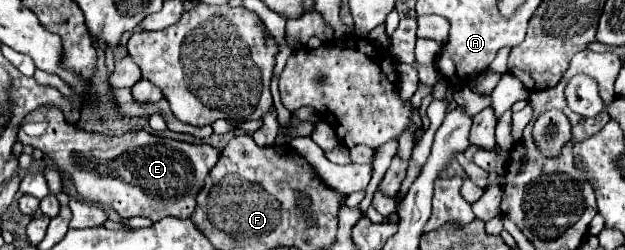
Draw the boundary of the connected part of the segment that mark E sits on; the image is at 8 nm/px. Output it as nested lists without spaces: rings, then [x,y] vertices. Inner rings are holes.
[[[54,107],[30,112],[18,130],[18,140],[46,156],[52,156],[58,168],[72,178],[78,194],[98,206],[114,208],[122,218],[146,216],[152,222],[160,218],[190,218],[196,196],[204,186],[204,178],[216,166],[218,150],[212,146],[184,144],[170,138],[152,136],[144,130],[126,132],[124,136],[106,138],[76,128],[68,128],[62,112]],[[42,126],[44,134],[36,140],[34,132]]]

